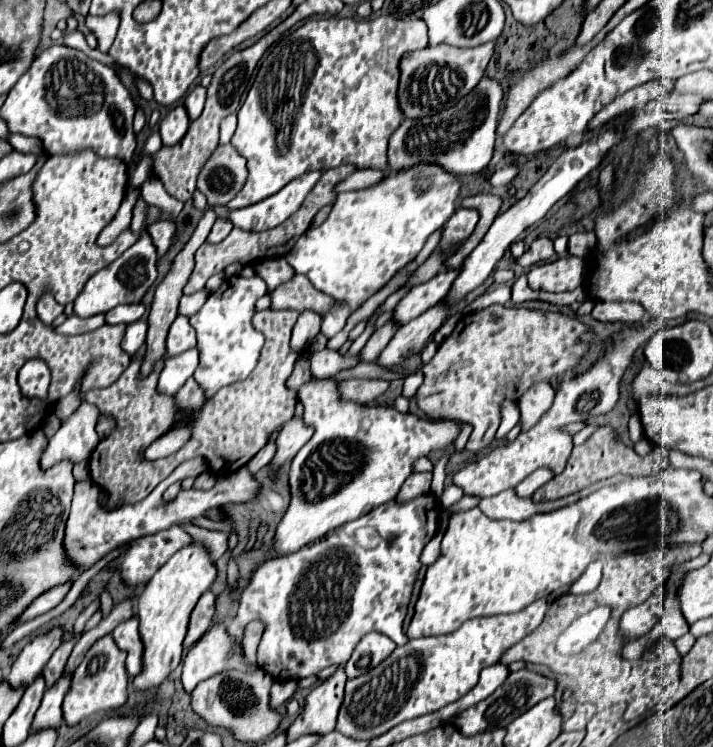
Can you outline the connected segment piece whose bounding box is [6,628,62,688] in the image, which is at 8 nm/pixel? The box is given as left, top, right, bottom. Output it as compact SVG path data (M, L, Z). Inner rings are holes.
M54 628L44 636L36 636L16 658L12 664L6 682L12 688L28 688L38 676L42 676L44 666L48 664L52 652L60 646L62 642L62 630Z

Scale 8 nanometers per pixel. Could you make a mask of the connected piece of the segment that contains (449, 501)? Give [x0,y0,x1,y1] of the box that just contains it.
[440,485,464,508]

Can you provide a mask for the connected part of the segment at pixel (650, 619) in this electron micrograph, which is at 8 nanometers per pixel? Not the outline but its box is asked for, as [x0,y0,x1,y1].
[620,586,668,638]

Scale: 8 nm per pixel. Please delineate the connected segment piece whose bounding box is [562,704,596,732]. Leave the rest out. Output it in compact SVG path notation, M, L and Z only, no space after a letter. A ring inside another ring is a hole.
M580 704L578 708L576 708L576 712L572 714L572 718L568 718L568 720L564 720L564 724L562 724L562 730L584 730L586 728L586 724L590 722L590 718L596 714L596 708L592 706L592 704Z

